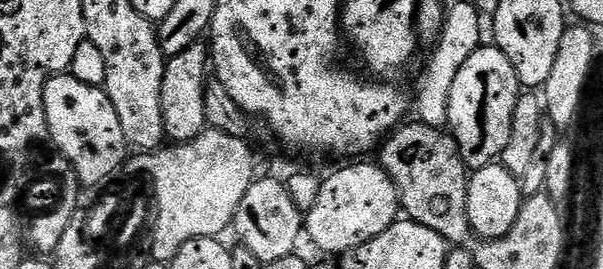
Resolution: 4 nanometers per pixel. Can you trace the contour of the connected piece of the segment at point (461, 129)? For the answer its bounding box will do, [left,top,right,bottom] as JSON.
[447,47,521,170]

